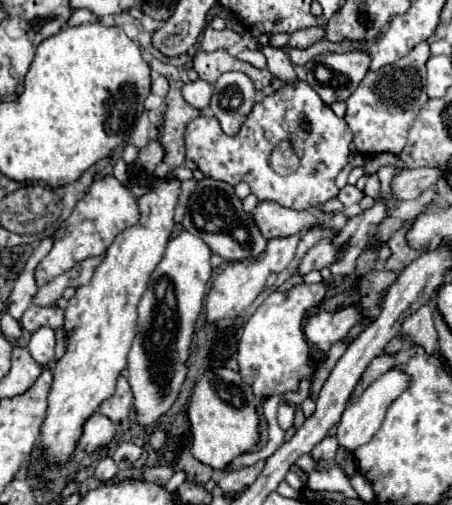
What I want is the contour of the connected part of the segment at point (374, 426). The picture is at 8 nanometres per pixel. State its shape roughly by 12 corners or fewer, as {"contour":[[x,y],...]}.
{"contour":[[391,369],[337,425],[345,453],[371,441],[387,407],[407,389],[409,375]]}

